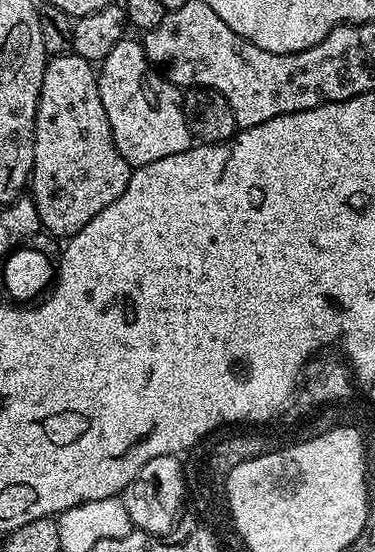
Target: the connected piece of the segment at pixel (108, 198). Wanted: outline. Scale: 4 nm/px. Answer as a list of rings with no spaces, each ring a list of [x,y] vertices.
[[[72,52],[50,57],[45,63],[43,88],[35,124],[31,197],[37,205],[42,227],[58,240],[68,239],[79,233],[87,224],[91,224],[91,220],[95,220],[95,216],[99,216],[99,212],[103,212],[107,204],[123,196],[129,183],[131,167],[127,160],[123,160],[123,156],[119,156],[119,148],[115,148],[111,124],[107,120],[107,112],[103,112],[97,76],[98,71],[94,63],[83,60]]]

